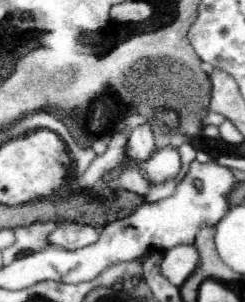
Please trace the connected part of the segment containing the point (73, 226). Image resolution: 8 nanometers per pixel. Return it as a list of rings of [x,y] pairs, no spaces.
[[[59,222],[57,228],[47,234],[47,244],[65,250],[79,250],[83,246],[95,244],[95,240],[99,240],[99,232],[77,222]]]

